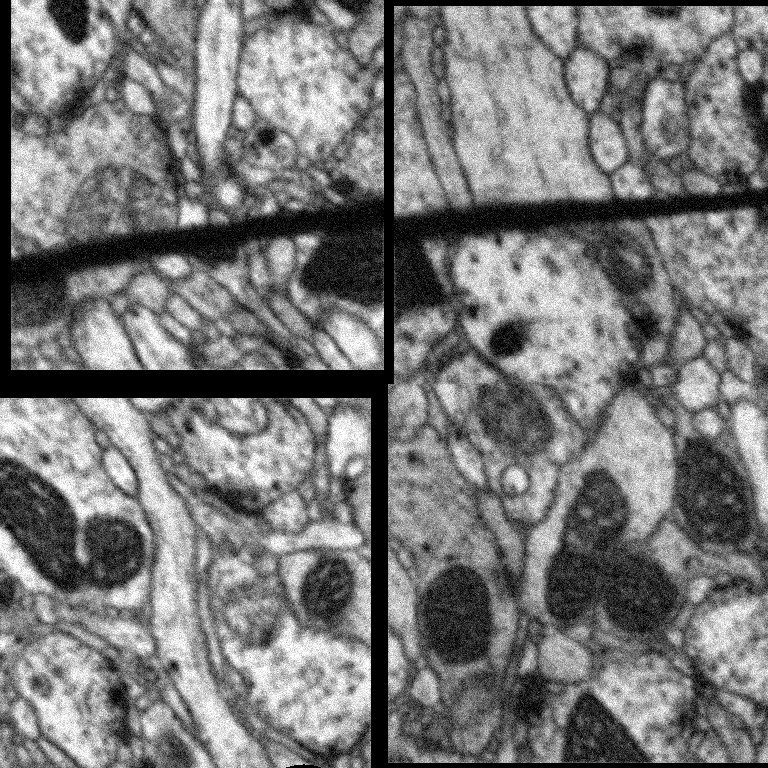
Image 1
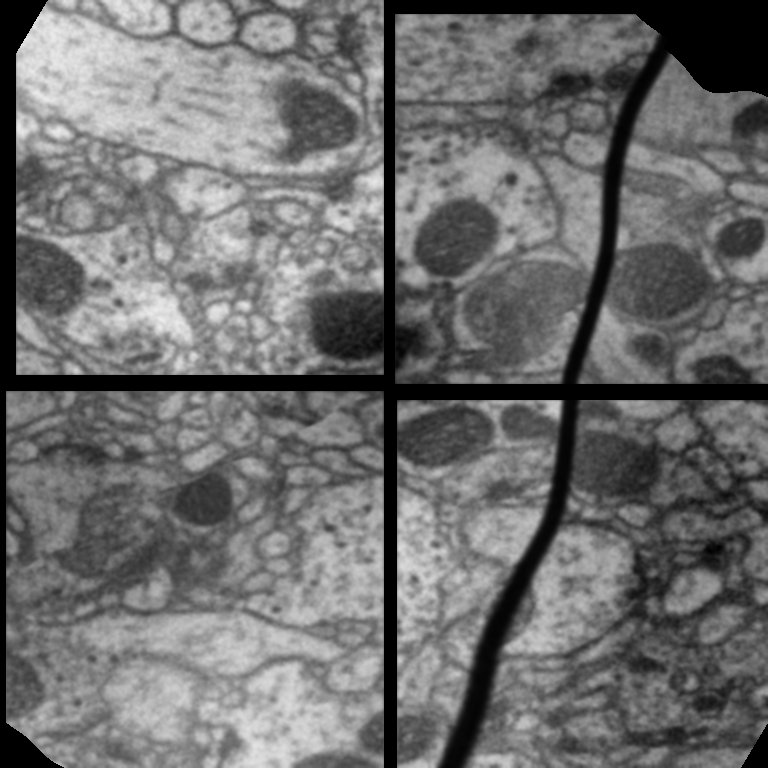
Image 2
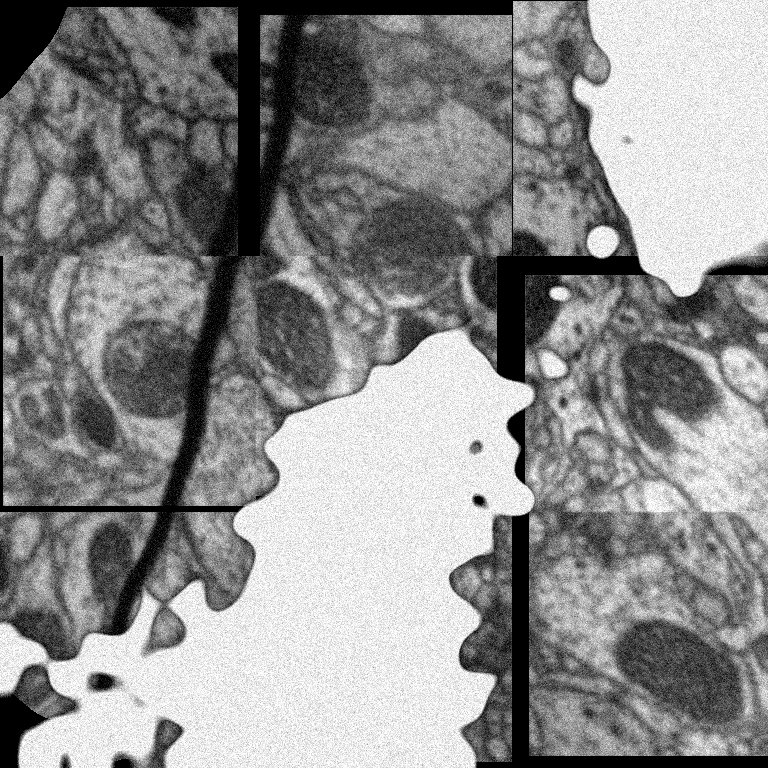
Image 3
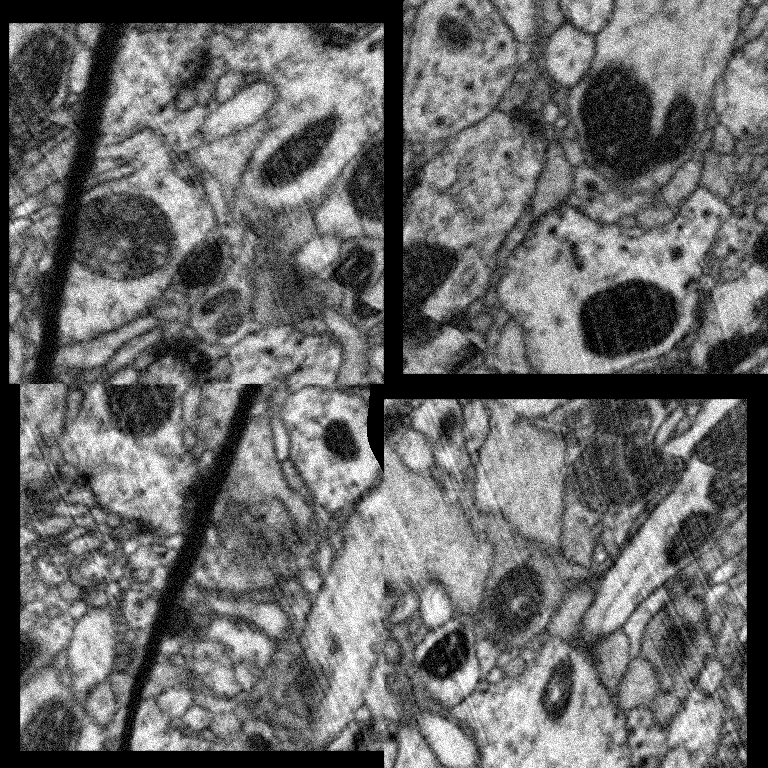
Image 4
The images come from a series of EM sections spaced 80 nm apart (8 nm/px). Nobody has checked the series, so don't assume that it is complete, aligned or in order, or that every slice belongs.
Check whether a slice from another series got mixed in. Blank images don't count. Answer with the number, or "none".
none

